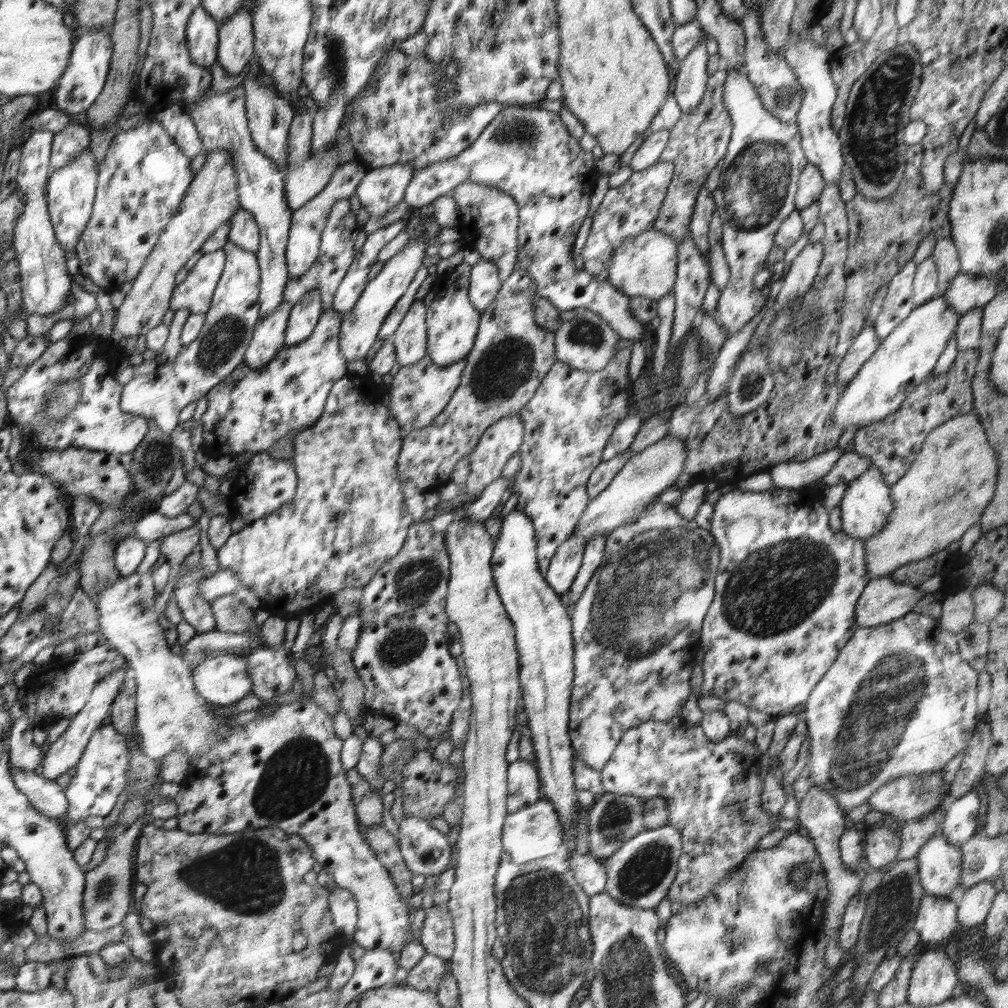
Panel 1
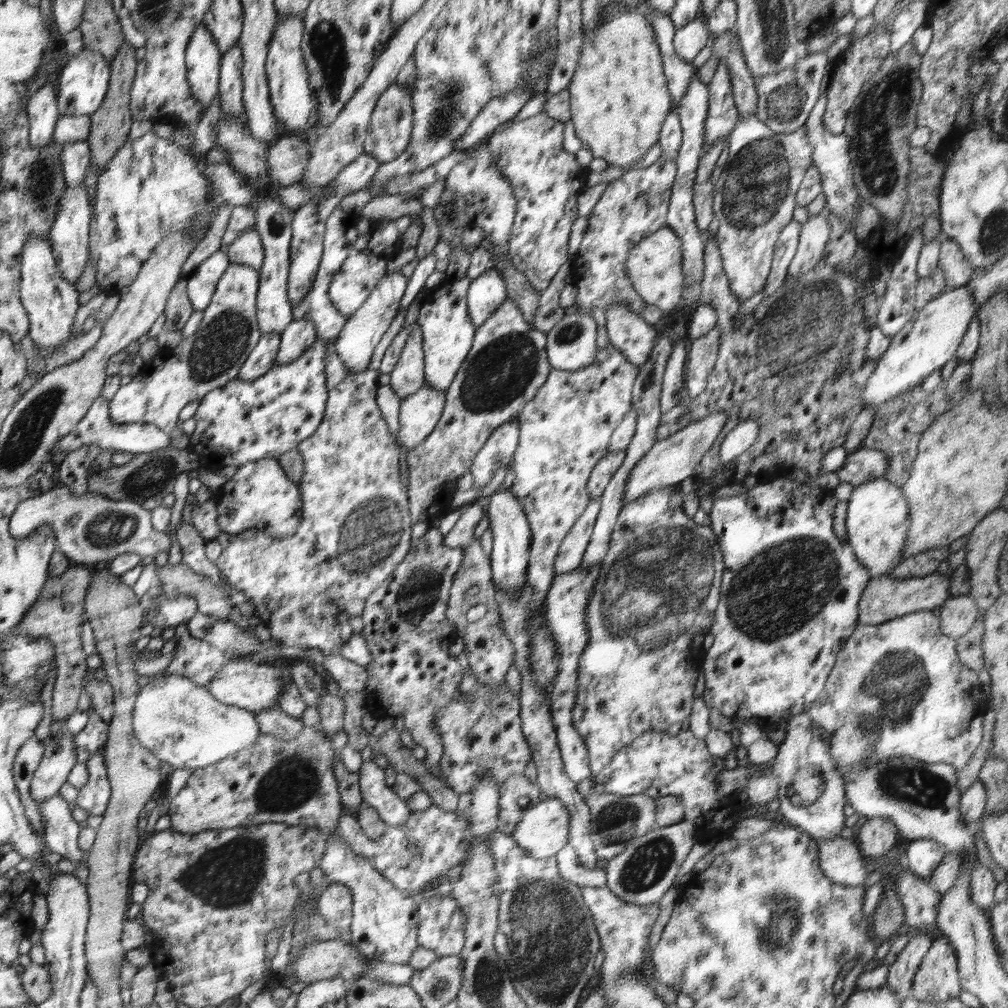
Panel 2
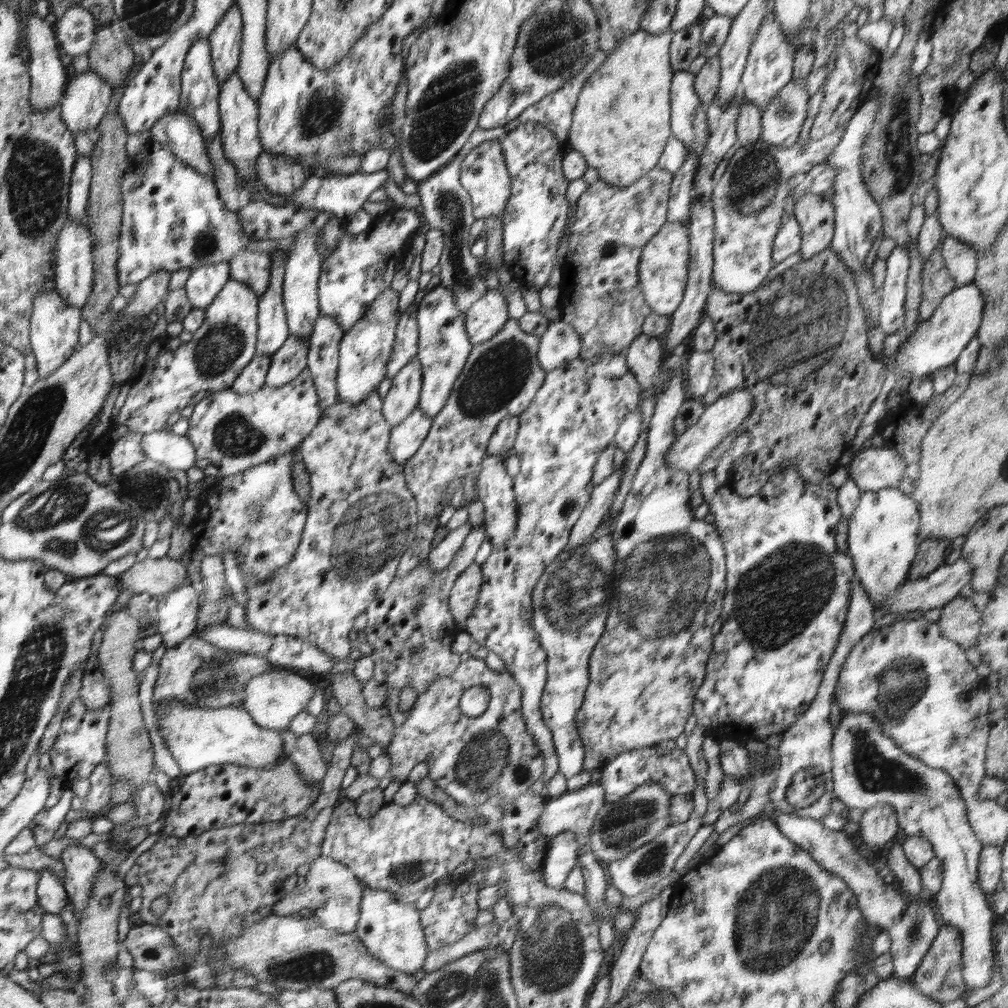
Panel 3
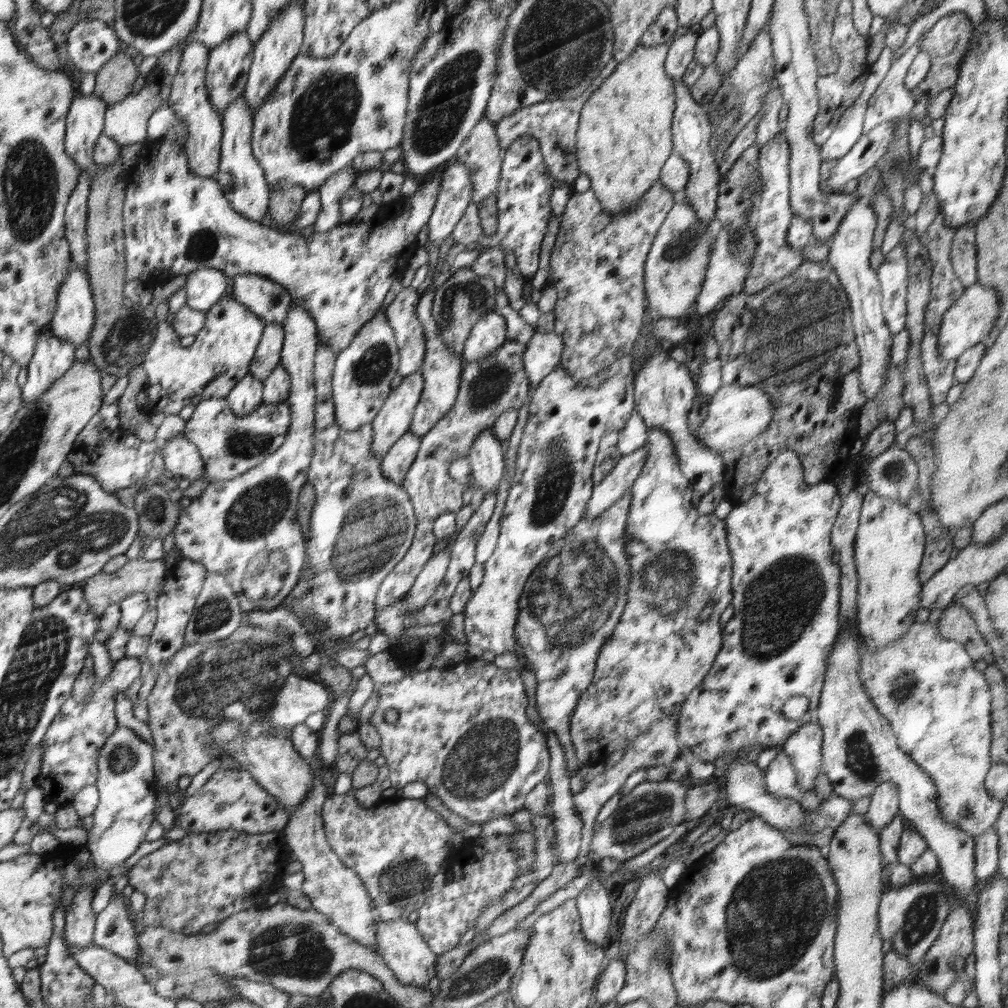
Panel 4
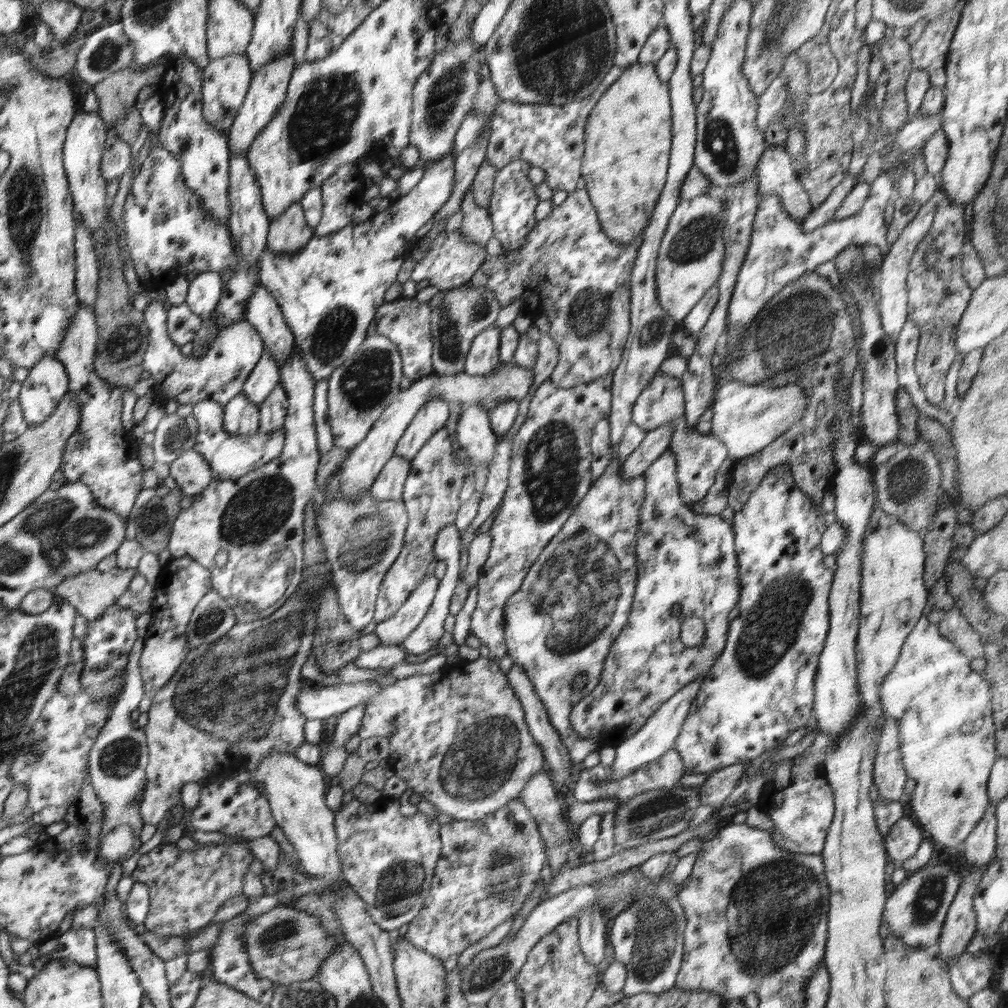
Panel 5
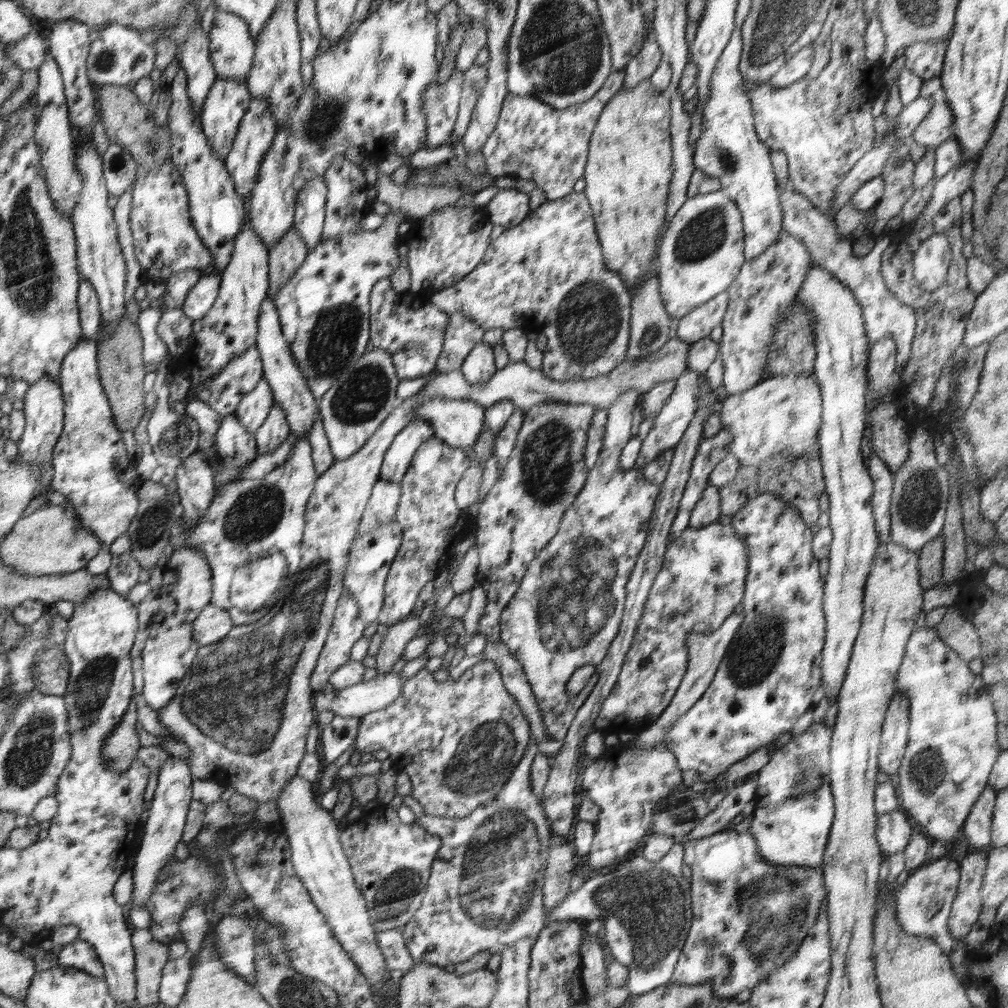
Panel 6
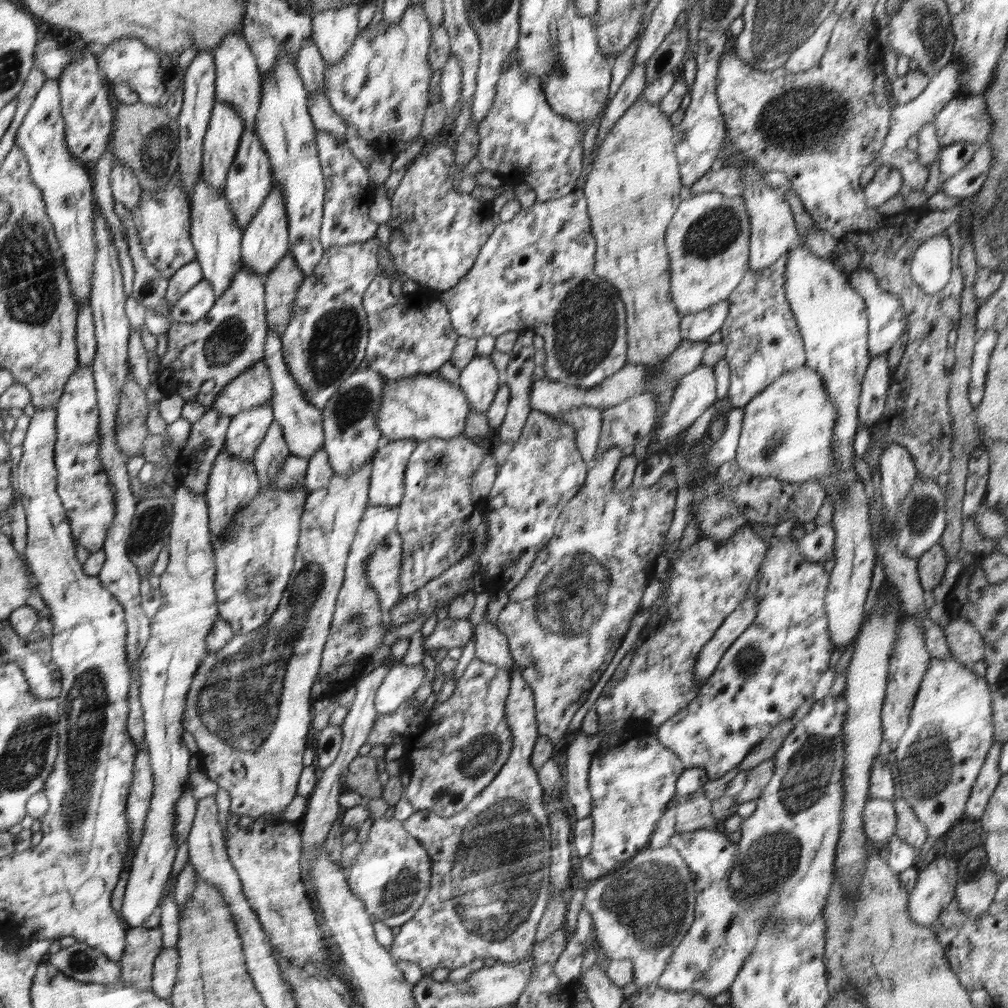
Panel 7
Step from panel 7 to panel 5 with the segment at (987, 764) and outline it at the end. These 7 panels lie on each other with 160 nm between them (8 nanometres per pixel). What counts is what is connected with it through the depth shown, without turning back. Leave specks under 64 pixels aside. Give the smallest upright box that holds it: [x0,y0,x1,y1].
[961,801,997,870]

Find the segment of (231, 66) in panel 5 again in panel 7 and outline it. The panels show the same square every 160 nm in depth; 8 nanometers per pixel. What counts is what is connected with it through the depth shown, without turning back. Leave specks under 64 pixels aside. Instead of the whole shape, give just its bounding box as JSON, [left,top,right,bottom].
[201,102,245,191]

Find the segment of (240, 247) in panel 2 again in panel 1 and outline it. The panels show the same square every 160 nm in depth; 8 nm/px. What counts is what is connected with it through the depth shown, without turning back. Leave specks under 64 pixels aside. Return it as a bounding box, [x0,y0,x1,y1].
[230,208,260,253]

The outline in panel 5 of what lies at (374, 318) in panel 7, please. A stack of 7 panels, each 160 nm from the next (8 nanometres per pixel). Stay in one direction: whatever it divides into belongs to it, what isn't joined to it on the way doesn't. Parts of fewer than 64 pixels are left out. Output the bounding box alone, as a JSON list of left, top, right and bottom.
[374,296,434,381]

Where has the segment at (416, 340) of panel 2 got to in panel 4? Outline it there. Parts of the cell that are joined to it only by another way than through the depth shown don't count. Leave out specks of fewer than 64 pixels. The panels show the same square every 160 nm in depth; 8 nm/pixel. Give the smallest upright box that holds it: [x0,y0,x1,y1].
[371,371,424,456]

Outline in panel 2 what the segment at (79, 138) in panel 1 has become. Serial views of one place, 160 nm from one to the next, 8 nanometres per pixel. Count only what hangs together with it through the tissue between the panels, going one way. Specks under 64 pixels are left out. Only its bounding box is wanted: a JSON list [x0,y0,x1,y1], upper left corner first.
[61,141,90,189]

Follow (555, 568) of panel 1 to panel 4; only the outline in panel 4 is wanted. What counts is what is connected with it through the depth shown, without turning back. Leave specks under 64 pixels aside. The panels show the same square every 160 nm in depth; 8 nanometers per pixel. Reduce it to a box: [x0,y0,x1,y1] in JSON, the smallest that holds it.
[584,445,647,518]

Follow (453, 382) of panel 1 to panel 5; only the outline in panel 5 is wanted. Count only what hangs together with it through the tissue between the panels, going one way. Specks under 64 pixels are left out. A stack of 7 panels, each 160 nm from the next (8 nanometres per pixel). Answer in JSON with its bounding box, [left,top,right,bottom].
[370,456,410,502]

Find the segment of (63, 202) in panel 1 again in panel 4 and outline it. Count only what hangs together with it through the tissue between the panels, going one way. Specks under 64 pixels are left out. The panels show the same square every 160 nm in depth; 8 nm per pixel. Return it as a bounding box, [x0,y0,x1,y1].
[51,265,95,348]

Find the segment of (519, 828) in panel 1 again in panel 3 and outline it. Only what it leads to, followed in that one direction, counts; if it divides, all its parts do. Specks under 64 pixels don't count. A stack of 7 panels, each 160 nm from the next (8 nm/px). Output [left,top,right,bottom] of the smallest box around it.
[539,782,605,847]

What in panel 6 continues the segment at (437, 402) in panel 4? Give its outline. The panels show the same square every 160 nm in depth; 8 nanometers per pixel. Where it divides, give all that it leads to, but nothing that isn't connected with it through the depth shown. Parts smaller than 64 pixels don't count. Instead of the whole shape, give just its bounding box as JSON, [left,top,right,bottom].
[379,418,434,483]

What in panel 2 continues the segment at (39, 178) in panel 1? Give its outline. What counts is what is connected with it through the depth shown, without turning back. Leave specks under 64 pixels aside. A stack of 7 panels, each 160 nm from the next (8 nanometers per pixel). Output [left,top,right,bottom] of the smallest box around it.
[21,83,78,349]

